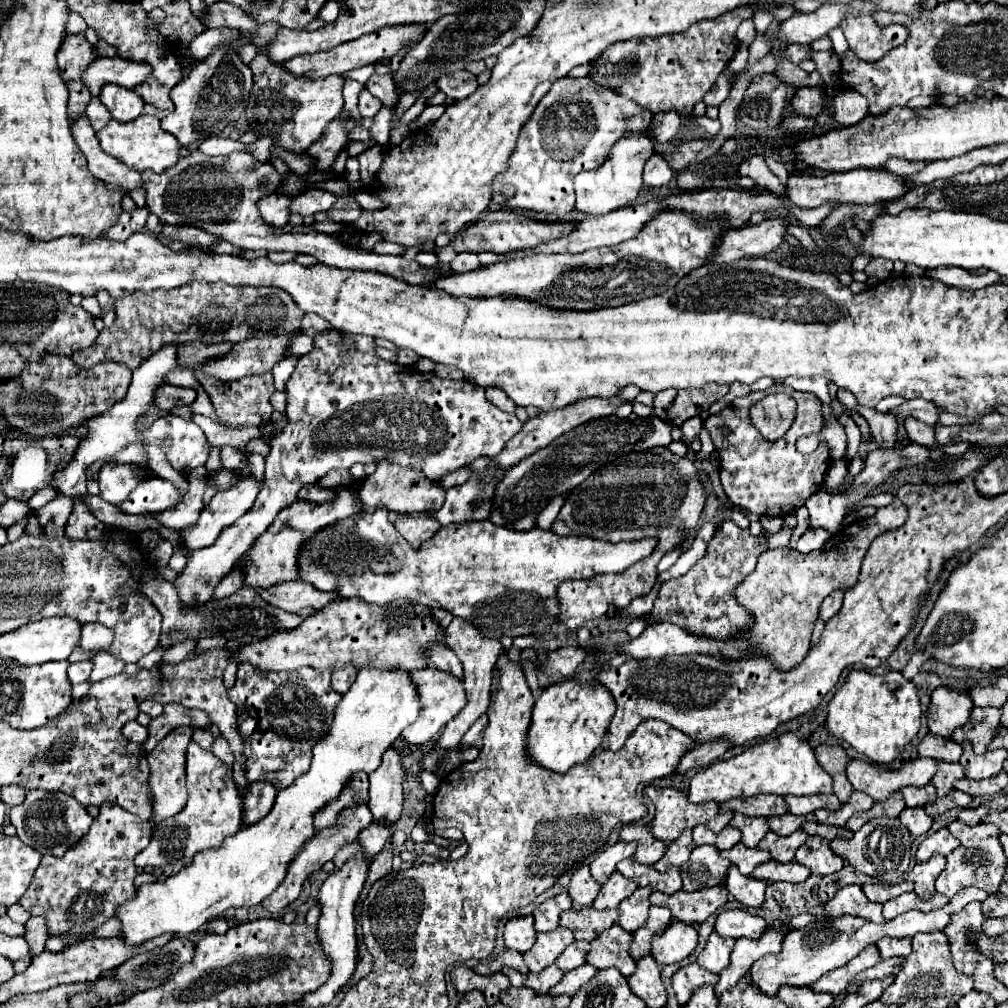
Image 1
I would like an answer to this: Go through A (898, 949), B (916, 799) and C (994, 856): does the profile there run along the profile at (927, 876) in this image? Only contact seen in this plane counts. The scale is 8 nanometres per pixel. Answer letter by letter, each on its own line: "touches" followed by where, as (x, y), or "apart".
A: apart
B: apart
C: touches (938, 875)

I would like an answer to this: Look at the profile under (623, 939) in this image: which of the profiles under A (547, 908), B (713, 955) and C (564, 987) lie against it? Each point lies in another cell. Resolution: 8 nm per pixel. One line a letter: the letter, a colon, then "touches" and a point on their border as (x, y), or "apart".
A: apart
B: apart
C: touches (592, 965)

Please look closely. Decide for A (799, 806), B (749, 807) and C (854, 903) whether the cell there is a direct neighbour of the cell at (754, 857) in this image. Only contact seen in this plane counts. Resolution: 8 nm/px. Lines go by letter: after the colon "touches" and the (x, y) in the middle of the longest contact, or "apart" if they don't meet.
A: apart
B: apart
C: apart

